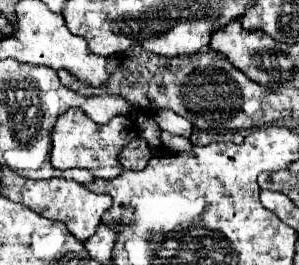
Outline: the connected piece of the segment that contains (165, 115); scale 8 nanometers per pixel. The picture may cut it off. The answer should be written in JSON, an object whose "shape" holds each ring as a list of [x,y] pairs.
{"shape":[[[158,110],[154,112],[154,120],[158,122],[160,130],[168,132],[168,134],[176,134],[176,136],[184,136],[184,138],[190,138],[192,134],[192,124],[178,116],[176,112],[170,112],[170,110]]]}

